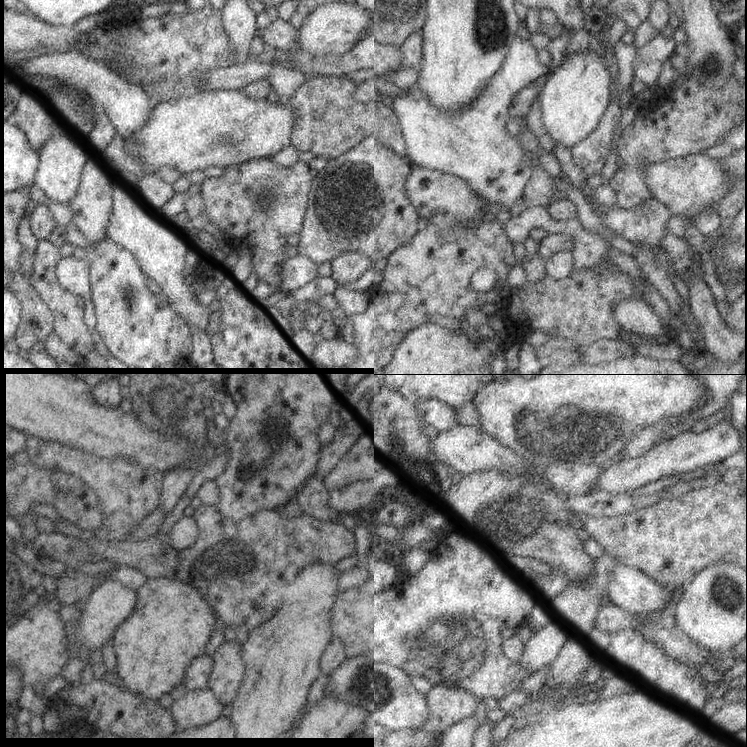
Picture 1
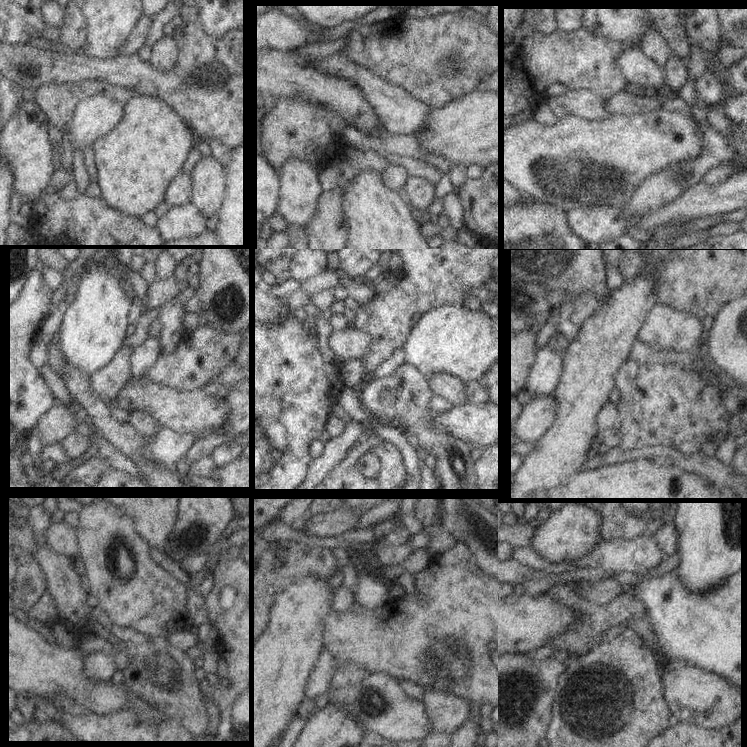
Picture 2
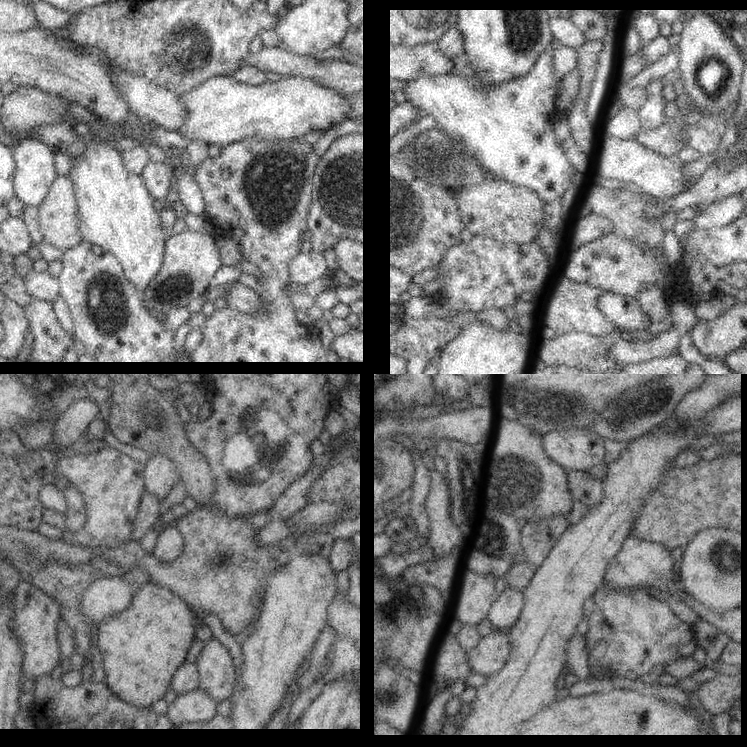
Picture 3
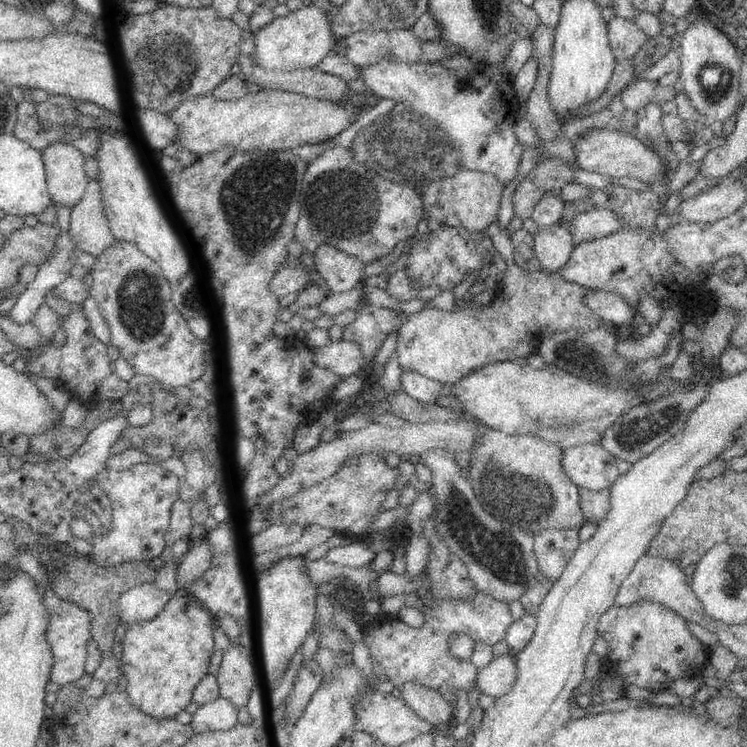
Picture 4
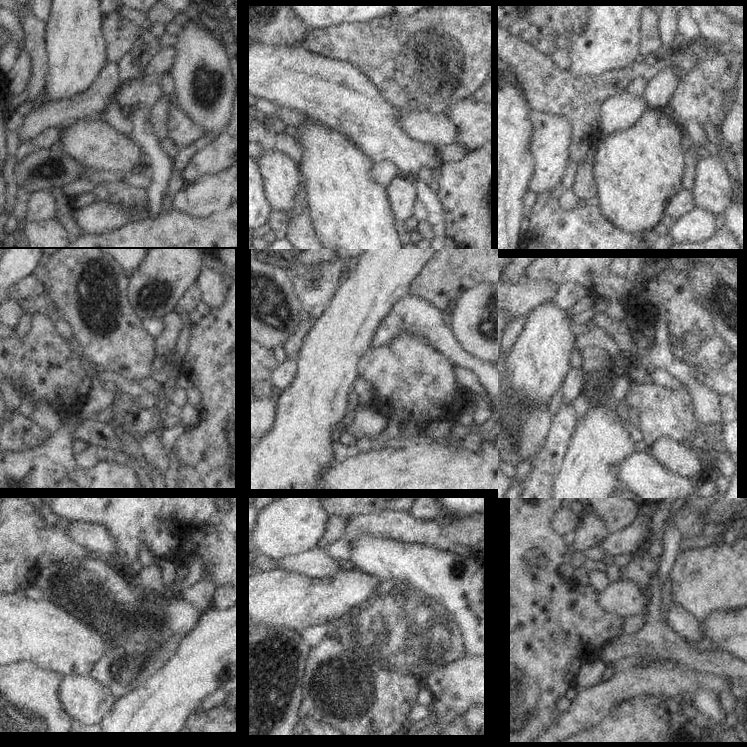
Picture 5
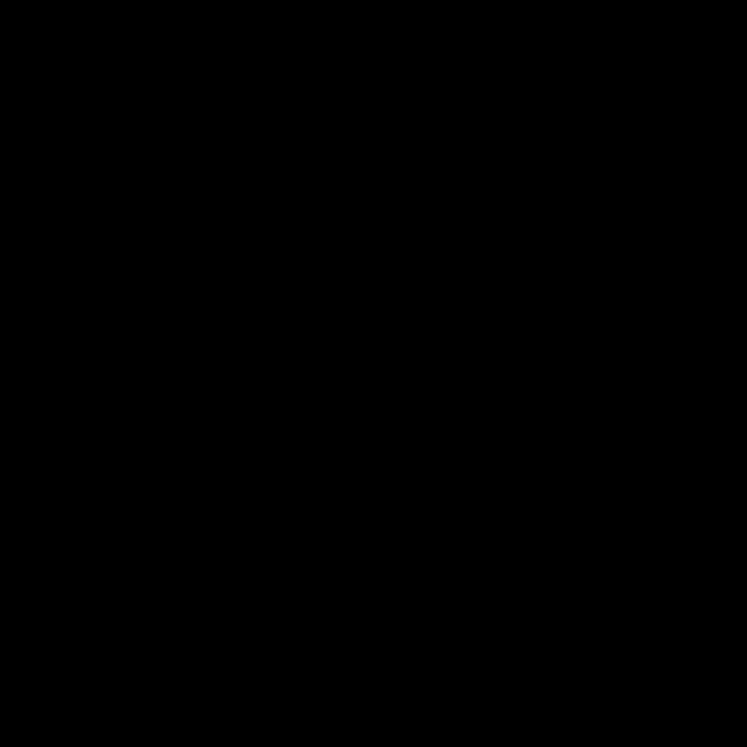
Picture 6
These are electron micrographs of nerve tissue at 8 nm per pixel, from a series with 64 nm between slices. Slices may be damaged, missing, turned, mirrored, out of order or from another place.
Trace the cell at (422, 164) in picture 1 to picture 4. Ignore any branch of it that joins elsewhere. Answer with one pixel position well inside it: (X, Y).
(476, 109)

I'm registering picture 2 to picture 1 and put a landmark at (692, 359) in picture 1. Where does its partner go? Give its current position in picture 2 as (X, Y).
(705, 113)

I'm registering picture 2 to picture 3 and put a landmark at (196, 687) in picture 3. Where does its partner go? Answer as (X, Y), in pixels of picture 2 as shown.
(189, 200)

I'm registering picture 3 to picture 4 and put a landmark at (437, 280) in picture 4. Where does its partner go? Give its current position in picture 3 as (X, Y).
(485, 294)

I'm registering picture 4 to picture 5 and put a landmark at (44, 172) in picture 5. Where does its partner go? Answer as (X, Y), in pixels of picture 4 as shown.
(548, 177)

